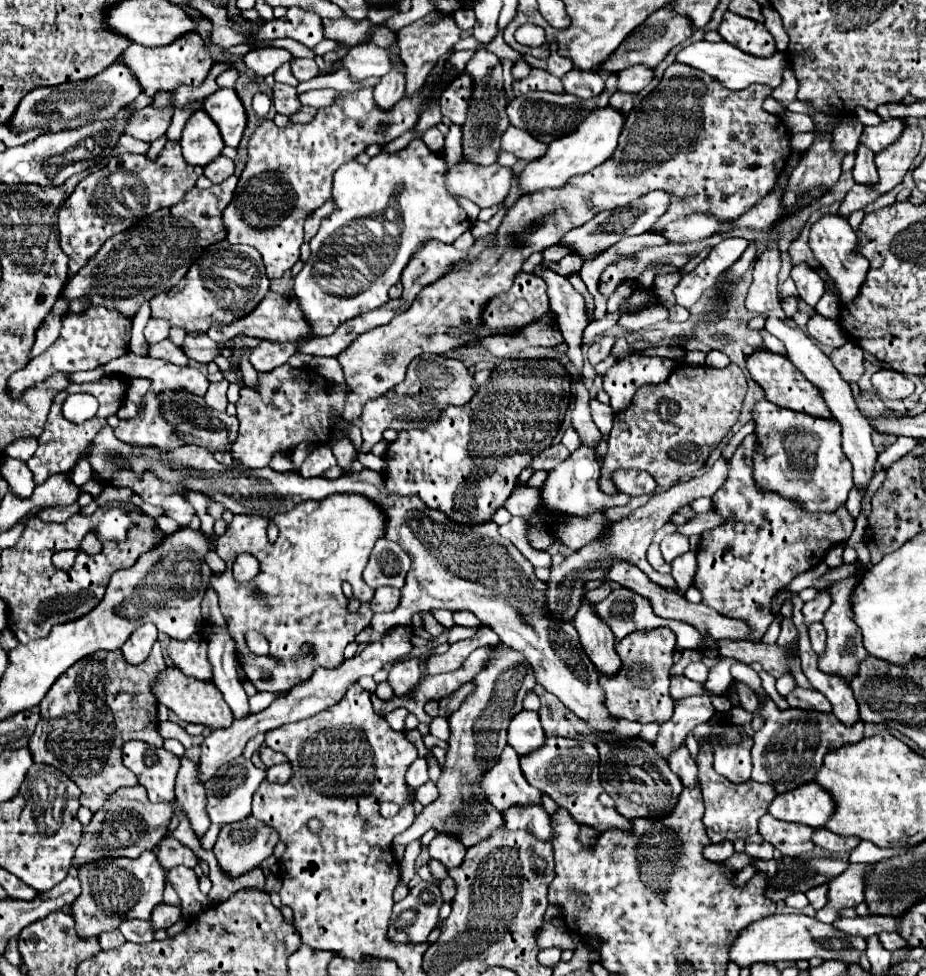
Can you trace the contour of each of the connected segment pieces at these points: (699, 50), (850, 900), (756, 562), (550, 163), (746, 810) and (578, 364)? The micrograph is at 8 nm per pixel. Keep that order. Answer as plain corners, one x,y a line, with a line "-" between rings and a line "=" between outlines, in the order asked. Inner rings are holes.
703,40
703,42
695,42
695,44
685,46
677,54
677,62
705,72
707,76
715,78
717,82
721,82
729,90
743,90
751,84
765,84
771,90
775,90
783,82
783,70
787,66
787,56
783,52
775,52
771,58
755,58
755,56
741,52
739,48
733,48
733,44
729,44
729,42
713,44
713,42
=
853,864
849,872
841,874
828,884
828,895
831,895
831,901
825,908
817,910
817,920
821,922
835,922
838,912
842,908
855,908
861,904
863,892
861,892
861,868
869,868
869,864
=
749,434
729,460
725,484
713,494
713,506
731,520
701,534
693,584
703,594
705,606
727,618
743,620
751,630
749,638
757,642
773,622
771,598
775,592
787,588
797,574
815,568
825,550
843,544
851,536
855,522
847,508
833,514
811,514
801,512
793,500
781,500
773,492
757,492
751,476
753,448
755,440
-
739,508
745,518
739,518
=
613,106
595,108
579,124
579,130
575,130
569,136
563,136
561,140
555,140
553,144
549,144
549,152
541,160
529,162
529,166
525,168
525,172
519,178
519,186
523,188
525,194
537,192
541,188
561,188
571,176
585,174
585,172
593,170
595,166
605,162
615,152
623,124
625,124
625,116
617,108
613,108
=
705,744
699,748
699,780
701,780
701,792
703,792
703,802
705,802
705,816
703,824
707,828
707,836
711,844
719,842
735,842
735,840
745,840
753,832
757,832
757,820
767,814
769,804
775,798
775,790
771,784
759,784
759,782
745,782
745,784
733,784
725,780
725,776
717,774
713,770
713,746
=
533,270
533,274
541,274
545,280
547,280
547,294
549,294
549,300
551,300
551,310
557,318
557,324
561,328
561,334
565,338
565,344
569,347
567,356
571,363
578,371
582,371
584,365
584,359
581,351
581,334
585,330
585,326
589,324
587,318
585,318
585,302
583,302
583,296
569,284
569,280
565,280
563,276
557,276
555,272
537,272

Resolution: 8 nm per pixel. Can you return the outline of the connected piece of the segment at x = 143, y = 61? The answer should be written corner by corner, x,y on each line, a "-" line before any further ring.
189,32
181,36
181,40
175,40
173,44
169,44
169,48
145,48
145,46
131,44
125,50
125,56
121,56
121,62
133,68
133,74
137,76
147,96
155,96
157,92
171,92
183,84
201,86
213,66
211,54
207,52
207,46
197,32

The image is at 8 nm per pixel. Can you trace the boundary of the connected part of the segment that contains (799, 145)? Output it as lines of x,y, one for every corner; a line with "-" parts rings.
805,132
805,134
793,134
791,136
791,152
793,154
803,154
809,144
813,142
813,132

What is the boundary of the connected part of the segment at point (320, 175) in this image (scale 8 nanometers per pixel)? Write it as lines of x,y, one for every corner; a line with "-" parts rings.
363,88
353,92
353,96
341,94
333,106
321,108
309,124
277,128
273,120
263,120
249,140
247,166
239,178
231,204
223,212
227,242
257,248
269,280
281,278
299,260
305,218
331,198
335,170
341,164
355,160
367,146
387,144
411,130
419,120
419,112
427,108
429,102
431,98
421,98
419,92
413,100
401,98
397,108
389,112
377,112
373,88

